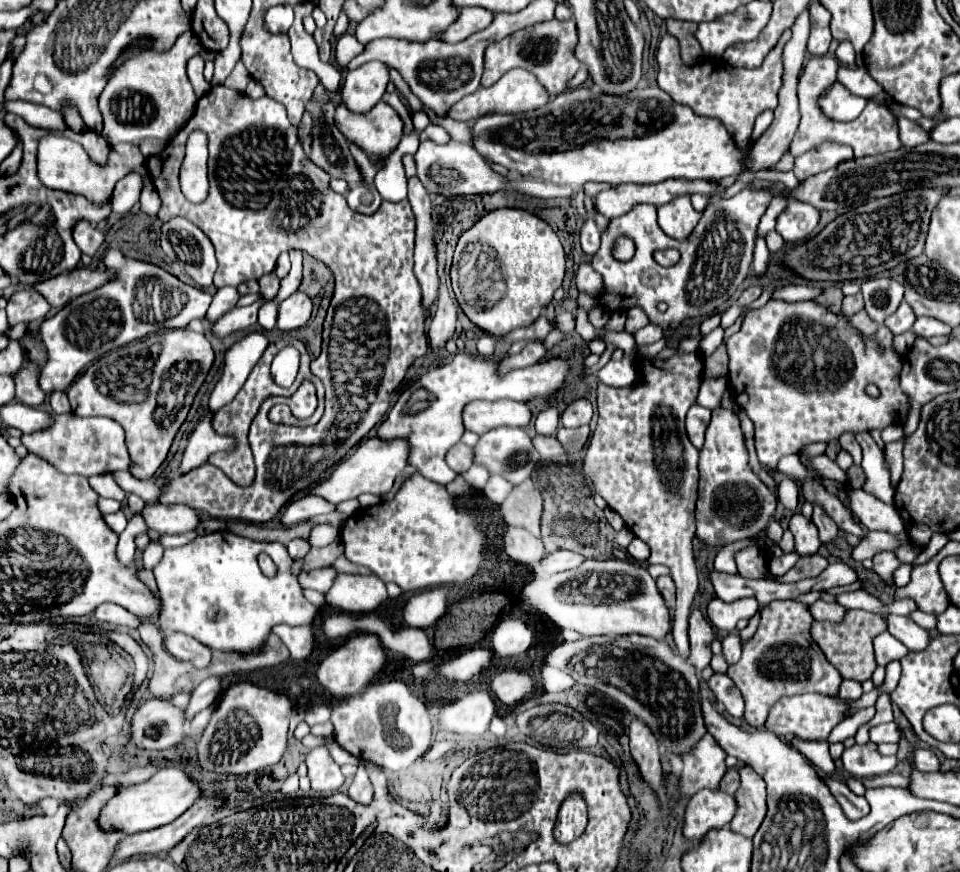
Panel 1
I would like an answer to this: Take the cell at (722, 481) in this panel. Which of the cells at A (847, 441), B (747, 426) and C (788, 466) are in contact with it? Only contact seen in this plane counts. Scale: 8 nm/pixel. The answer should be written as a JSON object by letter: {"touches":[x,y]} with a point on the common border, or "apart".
{"A":"apart","B":{"touches":[739,424]},"C":"apart"}

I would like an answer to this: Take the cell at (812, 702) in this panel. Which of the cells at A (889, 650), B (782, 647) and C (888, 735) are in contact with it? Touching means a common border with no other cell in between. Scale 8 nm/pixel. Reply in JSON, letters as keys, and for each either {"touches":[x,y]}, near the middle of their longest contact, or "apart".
{"A":"apart","B":{"touches":[797,694]},"C":"apart"}

